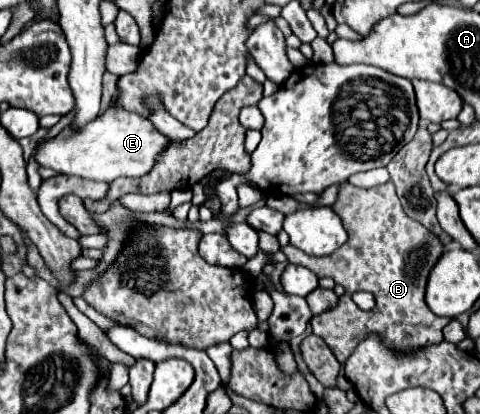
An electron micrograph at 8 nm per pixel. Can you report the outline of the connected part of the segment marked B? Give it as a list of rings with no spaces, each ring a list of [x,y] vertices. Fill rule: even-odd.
[[[392,181],[370,189],[344,183],[334,207],[336,213],[344,219],[344,227],[350,237],[348,243],[340,247],[340,251],[336,251],[336,255],[312,257],[304,255],[304,251],[292,245],[280,249],[286,255],[288,263],[304,265],[318,277],[332,277],[346,289],[346,293],[340,297],[340,305],[336,305],[334,311],[324,311],[322,315],[312,317],[310,325],[314,335],[326,341],[338,361],[348,359],[356,343],[364,339],[368,331],[380,331],[380,335],[384,335],[384,339],[388,339],[392,347],[402,351],[410,351],[412,347],[426,347],[428,343],[440,343],[444,339],[442,329],[452,319],[434,315],[424,303],[428,273],[444,253],[440,239],[404,213]],[[356,291],[372,291],[376,307],[362,311],[352,301],[352,293]]]

